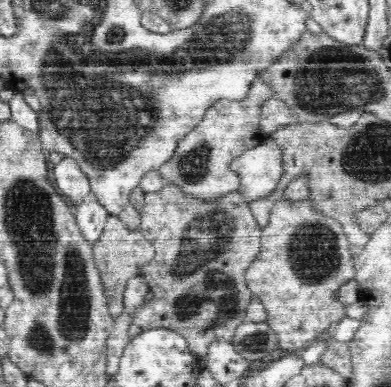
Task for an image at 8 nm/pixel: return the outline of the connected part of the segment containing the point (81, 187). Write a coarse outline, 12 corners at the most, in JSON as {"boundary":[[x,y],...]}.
{"boundary":[[71,156],[55,165],[59,191],[73,208],[91,194]]}

